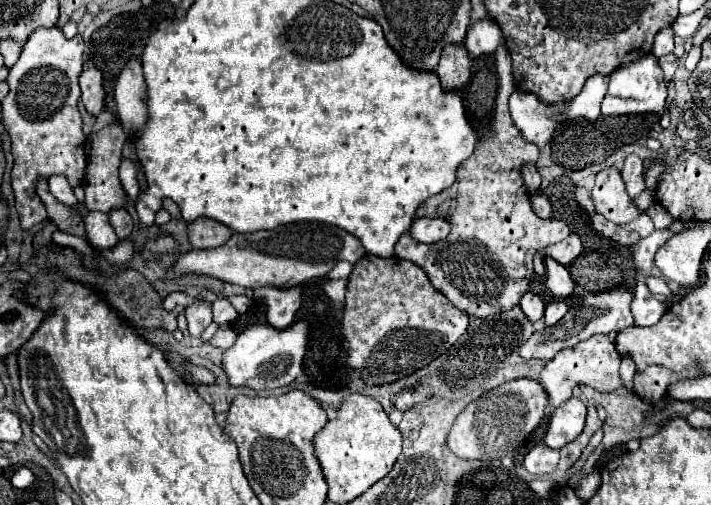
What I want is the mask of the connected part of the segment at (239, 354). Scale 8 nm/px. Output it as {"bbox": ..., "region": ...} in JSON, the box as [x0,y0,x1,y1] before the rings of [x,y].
{"bbox":[222,319,312,389],"region":[[[300,319],[284,331],[272,325],[250,325],[238,335],[238,341],[224,353],[222,365],[230,385],[248,385],[252,389],[276,389],[294,383],[304,373],[304,357],[308,351],[312,325]]]}

